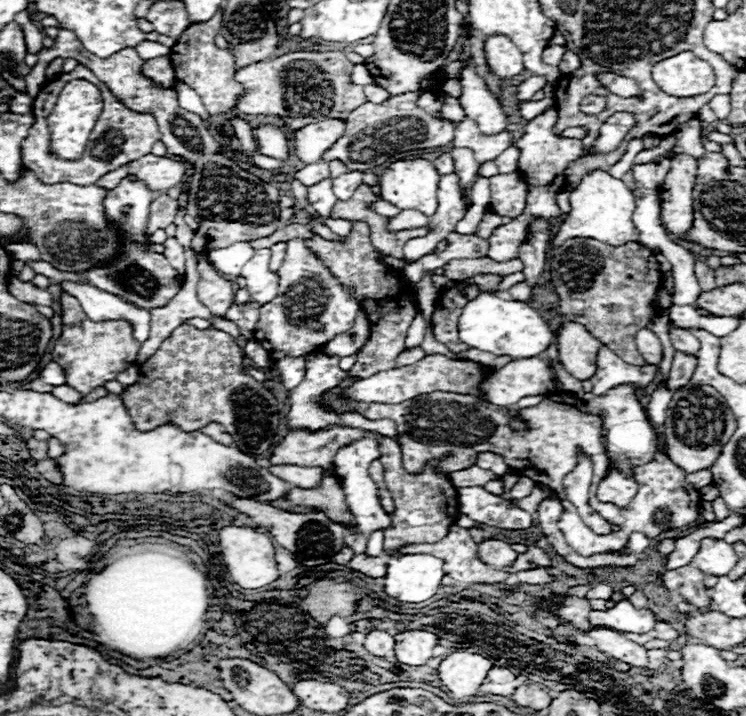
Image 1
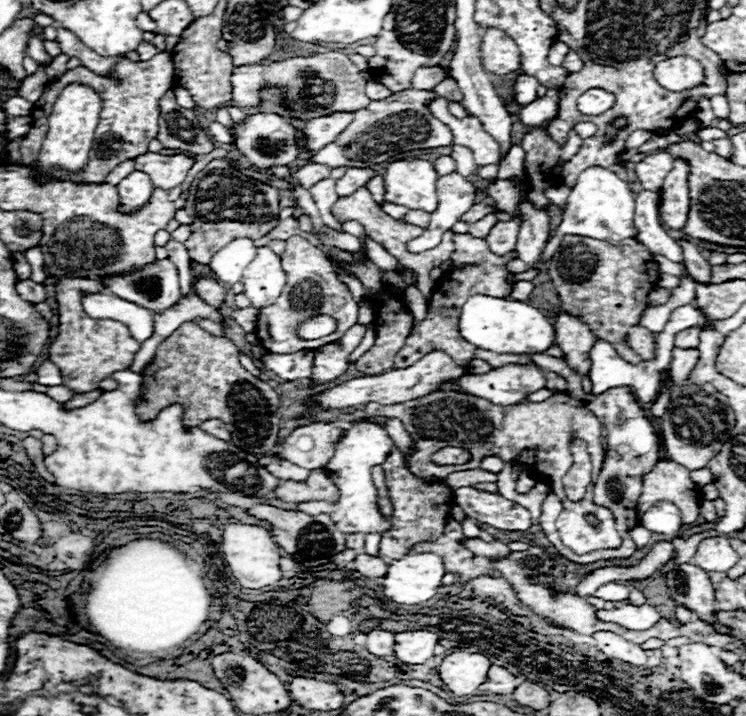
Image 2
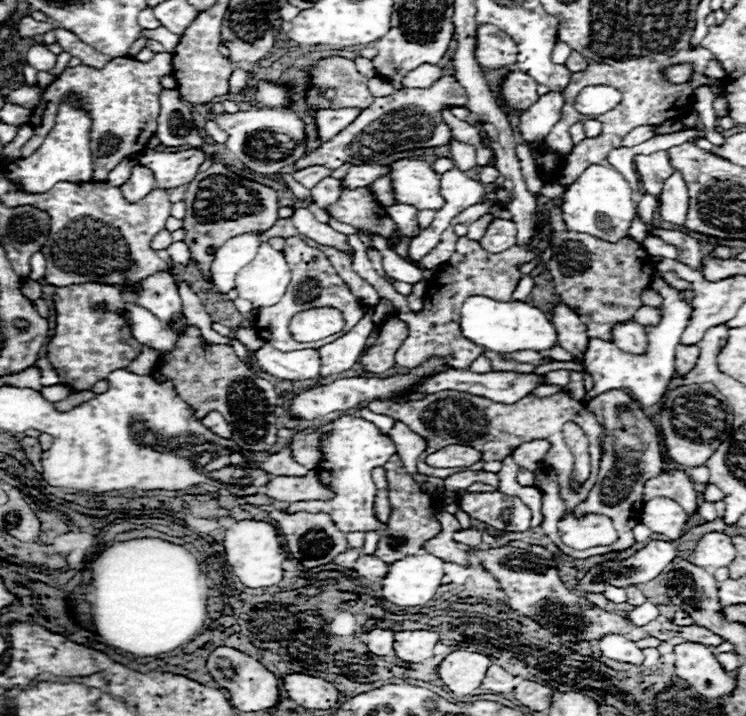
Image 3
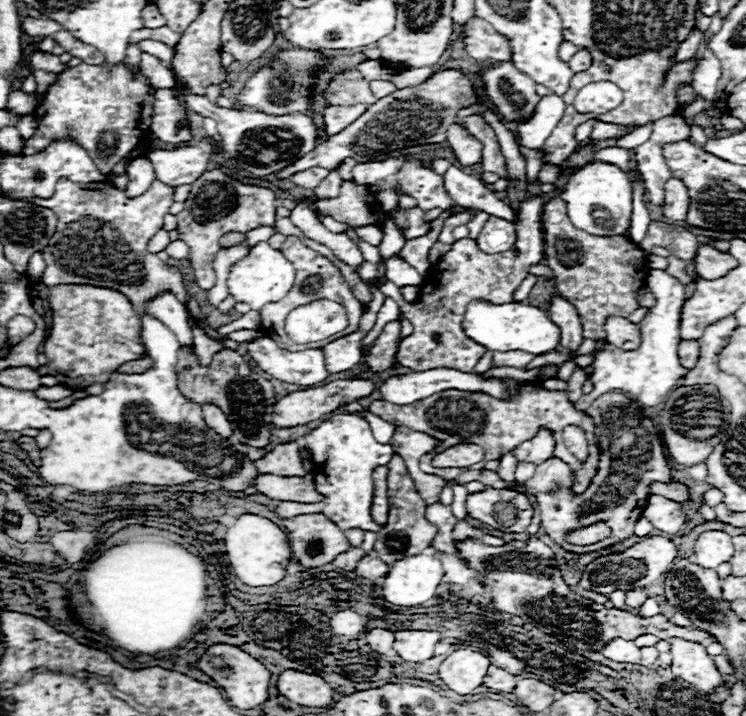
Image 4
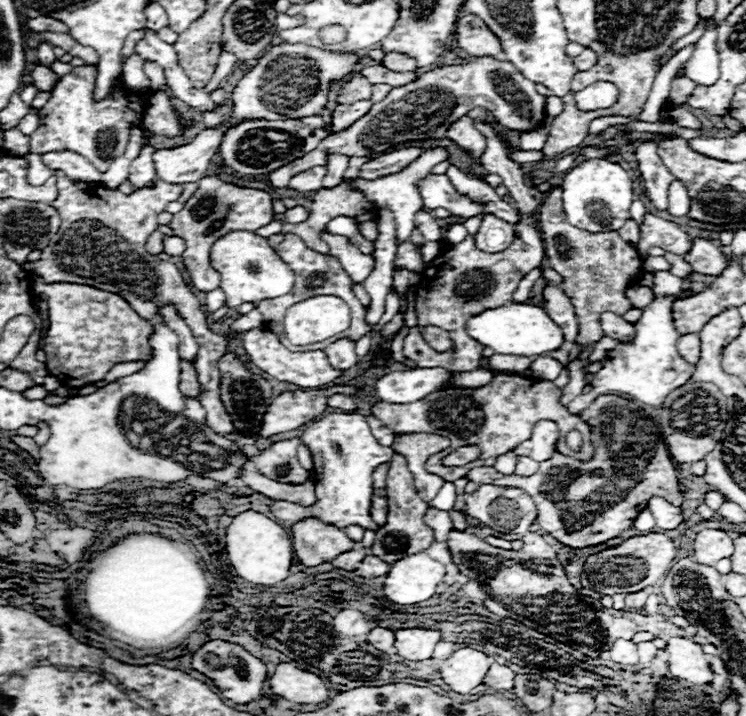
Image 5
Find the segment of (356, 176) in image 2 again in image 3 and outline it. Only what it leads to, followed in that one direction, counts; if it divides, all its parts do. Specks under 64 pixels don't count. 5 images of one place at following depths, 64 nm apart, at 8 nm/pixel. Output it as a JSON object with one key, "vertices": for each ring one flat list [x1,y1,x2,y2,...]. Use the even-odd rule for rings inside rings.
{"vertices":[[364,164,364,166,352,166,348,170,348,176,342,180,342,188,362,188,370,186,374,180,388,176,390,166,378,166,378,164]]}

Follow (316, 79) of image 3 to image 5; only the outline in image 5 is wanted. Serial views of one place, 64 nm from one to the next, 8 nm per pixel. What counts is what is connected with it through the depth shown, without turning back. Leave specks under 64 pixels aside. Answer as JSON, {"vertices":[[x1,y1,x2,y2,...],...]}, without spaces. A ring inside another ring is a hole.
{"vertices":[[354,74,346,82,346,86,342,88,342,92,338,96,338,104,352,104,352,102,358,102,358,100,370,100,372,98,370,88,372,88,372,84,368,82,366,76]]}

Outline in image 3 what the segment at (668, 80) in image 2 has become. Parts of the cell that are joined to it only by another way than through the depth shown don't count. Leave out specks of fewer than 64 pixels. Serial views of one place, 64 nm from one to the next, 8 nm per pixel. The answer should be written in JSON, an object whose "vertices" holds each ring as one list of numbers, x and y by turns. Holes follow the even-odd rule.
{"vertices":[[682,64,682,66,672,66,672,68,668,68,666,78,668,78,670,82,680,84,680,82,686,82,686,80,690,78,690,74,692,74,692,68,686,66,686,64]]}

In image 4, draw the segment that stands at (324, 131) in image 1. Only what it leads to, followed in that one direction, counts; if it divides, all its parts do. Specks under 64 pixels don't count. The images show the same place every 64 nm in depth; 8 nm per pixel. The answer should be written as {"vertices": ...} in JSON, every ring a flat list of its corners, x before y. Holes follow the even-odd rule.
{"vertices":[[354,104,354,106,328,106,324,110,324,124,326,134,338,134,346,126,350,126,356,118,360,118,368,110,366,104]]}

